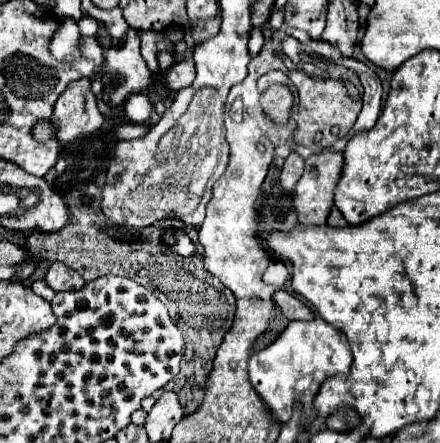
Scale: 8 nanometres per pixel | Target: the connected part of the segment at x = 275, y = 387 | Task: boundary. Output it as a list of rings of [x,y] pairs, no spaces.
[[[317,317],[313,321],[289,321],[275,343],[249,357],[249,381],[279,425],[289,421],[293,403],[305,407],[305,419],[313,415],[309,407],[313,407],[313,395],[317,395],[321,383],[331,375],[347,373],[353,363],[353,355],[345,345],[343,335]]]

